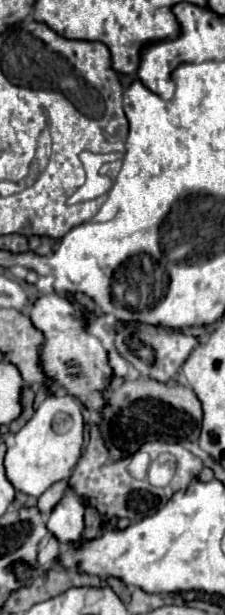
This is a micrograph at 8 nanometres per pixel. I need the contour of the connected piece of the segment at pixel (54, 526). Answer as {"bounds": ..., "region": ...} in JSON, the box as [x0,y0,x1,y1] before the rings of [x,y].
{"bounds":[46,491,84,543],"region":[[[66,491],[58,505],[52,509],[46,519],[46,527],[60,543],[80,539],[84,531],[84,505],[72,491]]]}

